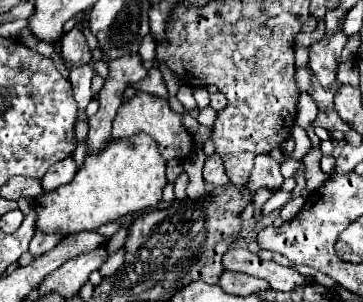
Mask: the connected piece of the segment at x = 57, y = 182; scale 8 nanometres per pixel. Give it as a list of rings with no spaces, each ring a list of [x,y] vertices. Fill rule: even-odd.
[[[72,157],[64,159],[62,163],[56,163],[56,165],[50,167],[48,173],[42,177],[42,181],[40,181],[40,183],[42,183],[42,189],[44,189],[44,191],[54,191],[54,189],[58,189],[58,187],[70,183],[72,177],[76,175],[76,171],[78,171],[78,167],[76,167],[76,163],[74,163]]]

